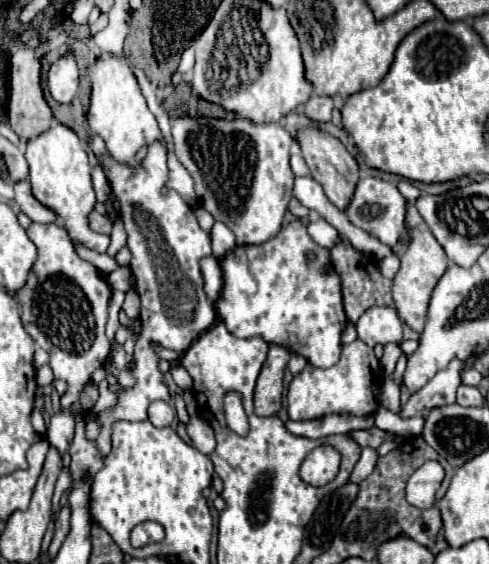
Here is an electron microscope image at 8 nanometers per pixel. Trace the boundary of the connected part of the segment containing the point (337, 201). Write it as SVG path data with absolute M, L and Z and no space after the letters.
M303 127L303 129L299 129L297 131L297 143L299 143L303 159L307 161L309 169L311 169L313 179L323 187L325 195L329 197L329 201L335 207L345 209L347 201L351 199L351 193L355 191L355 185L359 181L357 161L349 155L349 151L343 147L343 143L337 137L333 137L333 135L325 133L325 131L319 131L315 127Z

